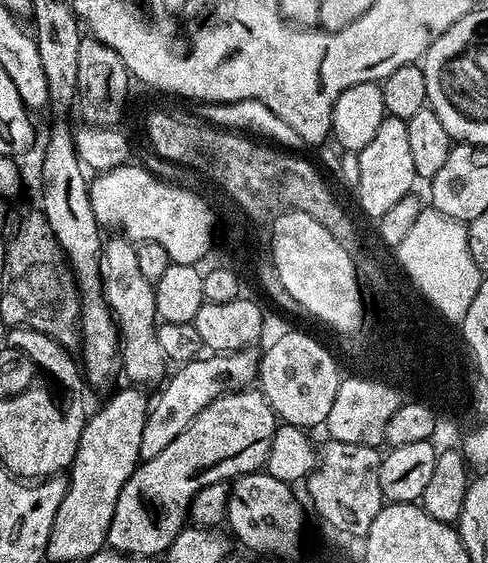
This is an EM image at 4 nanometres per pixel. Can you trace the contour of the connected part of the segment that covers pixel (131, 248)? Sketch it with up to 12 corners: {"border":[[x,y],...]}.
{"border":[[104,243],[107,304],[121,337],[121,372],[158,385],[169,362],[157,342],[155,285],[135,244]]}

